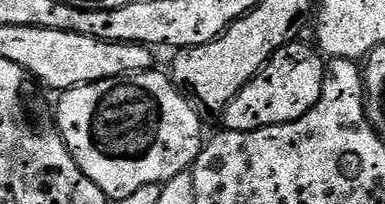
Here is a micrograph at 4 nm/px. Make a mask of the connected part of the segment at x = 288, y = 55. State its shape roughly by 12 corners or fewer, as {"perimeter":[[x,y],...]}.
{"perimeter":[[278,48],[229,102],[226,131],[288,124],[317,106],[325,60]]}

